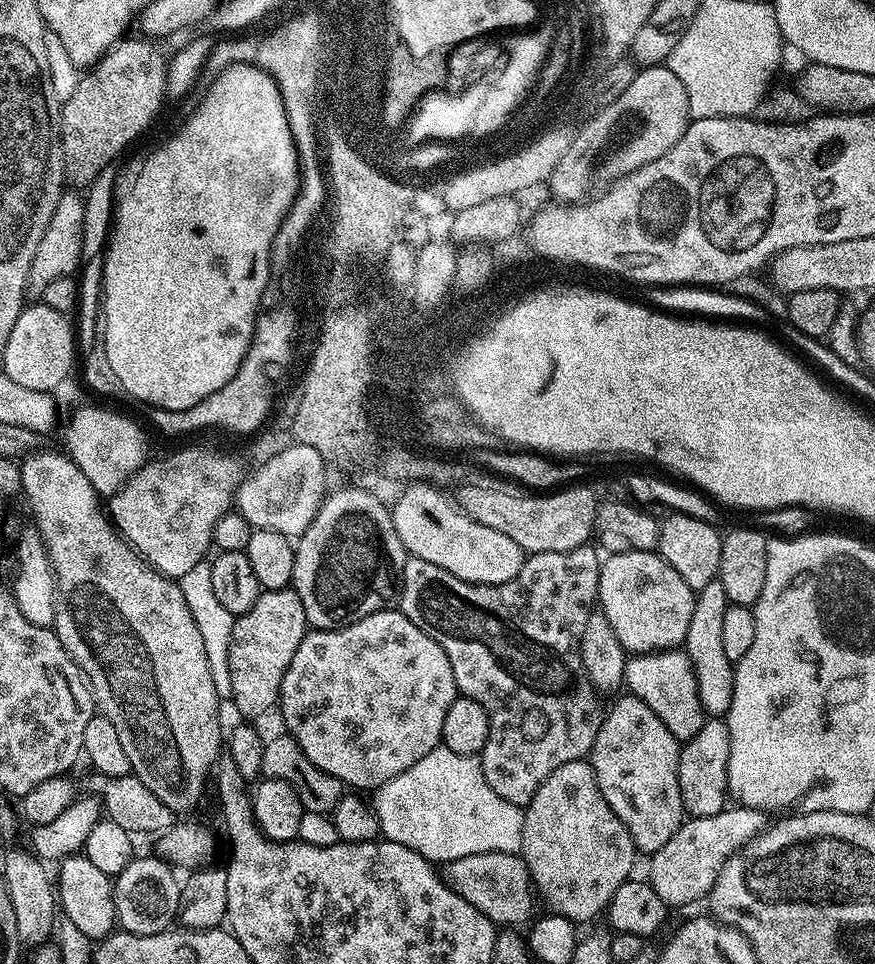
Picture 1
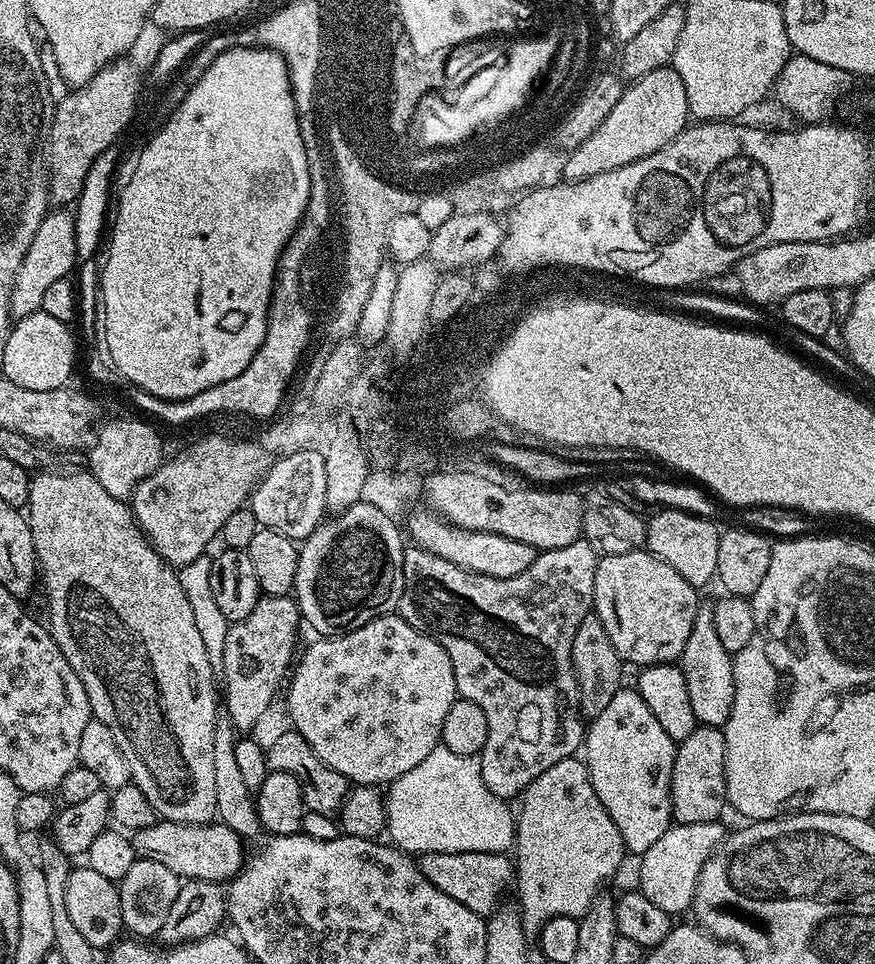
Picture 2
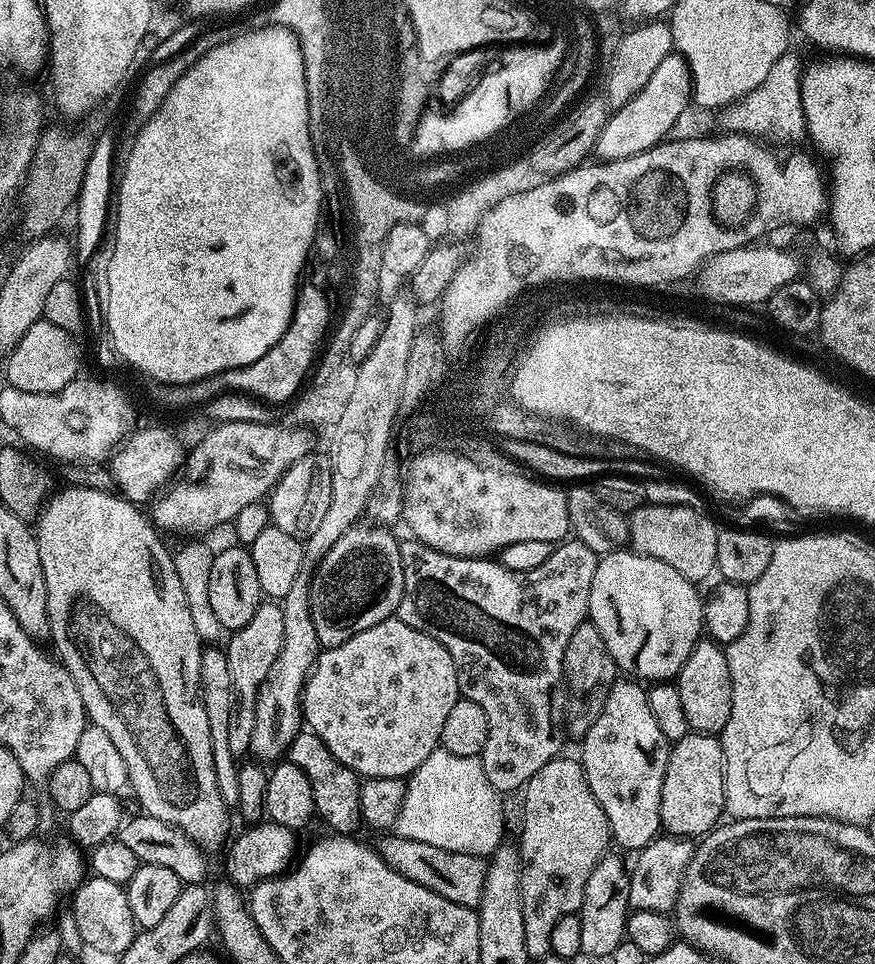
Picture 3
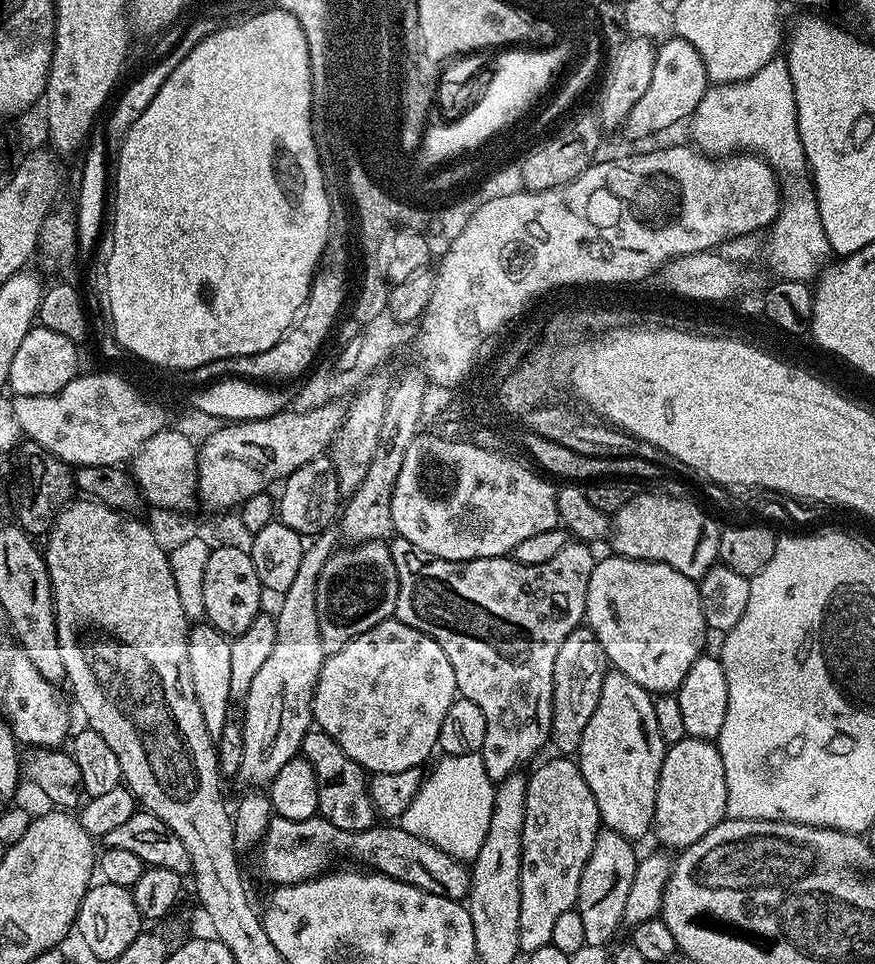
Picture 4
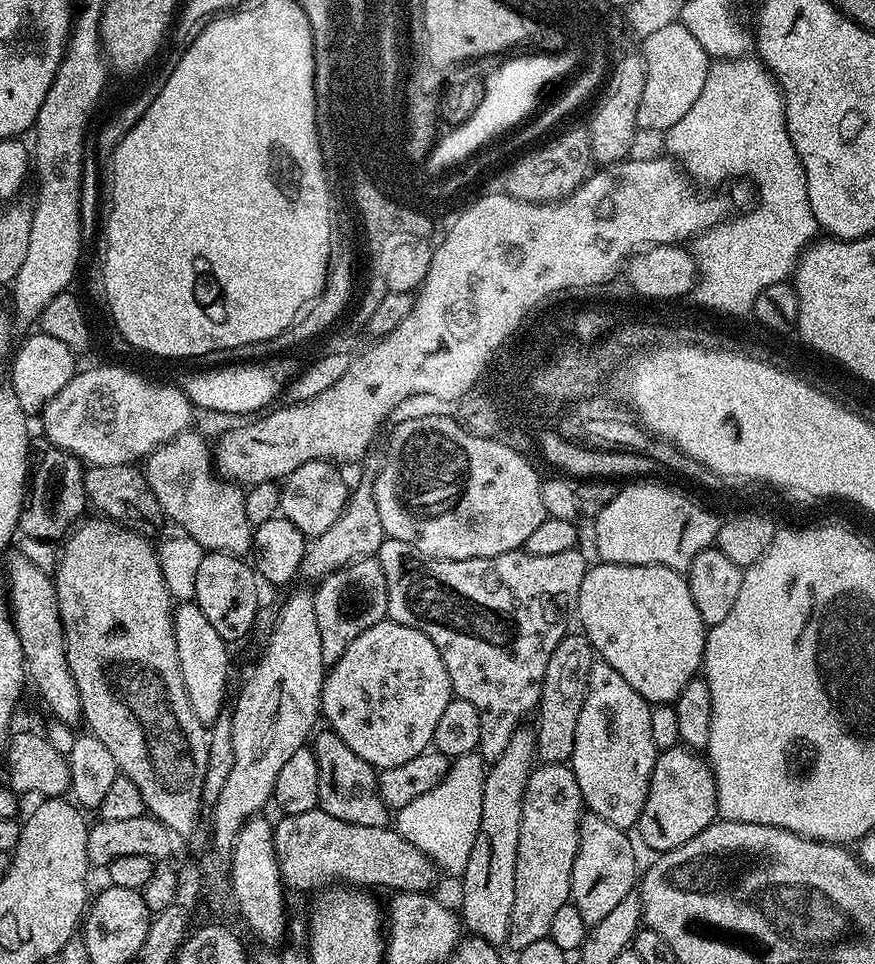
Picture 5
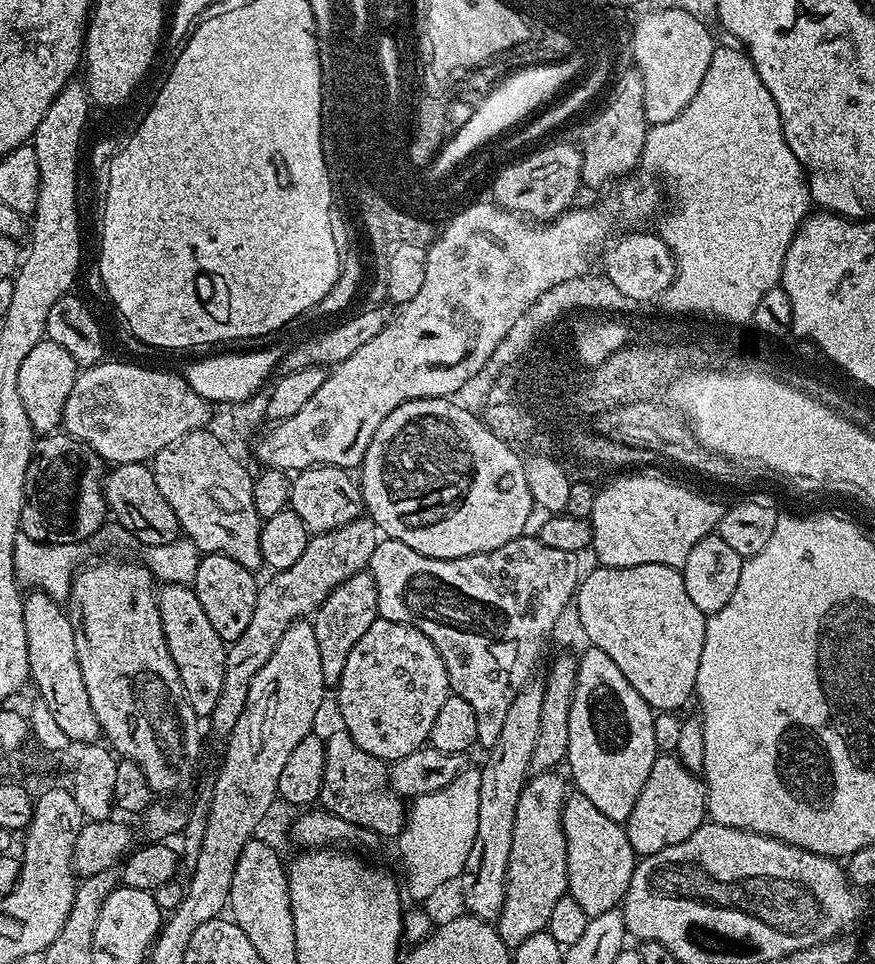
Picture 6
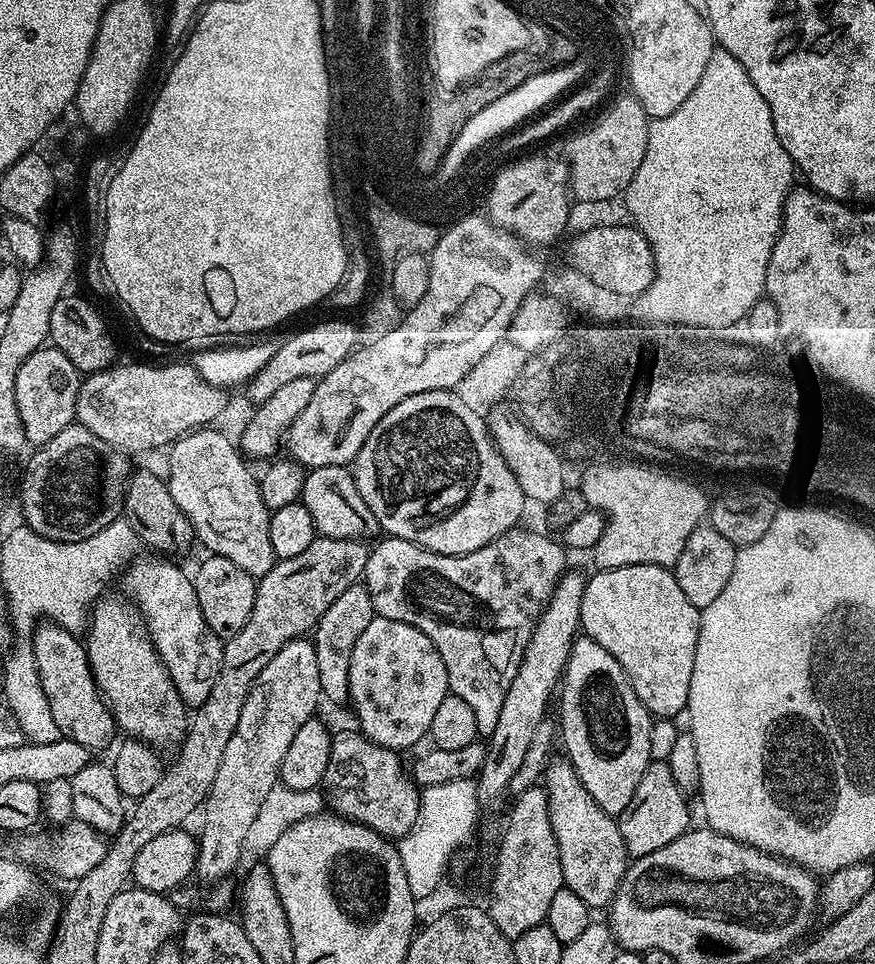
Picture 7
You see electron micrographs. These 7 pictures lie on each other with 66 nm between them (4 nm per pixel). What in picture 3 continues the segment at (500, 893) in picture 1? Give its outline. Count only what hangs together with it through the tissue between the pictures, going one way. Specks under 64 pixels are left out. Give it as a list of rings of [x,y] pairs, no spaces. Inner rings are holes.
[[[384,834],[378,843],[378,851],[383,860],[398,874],[410,878],[418,886],[426,886],[426,890],[434,890],[434,894],[442,894],[442,898],[450,898],[458,906],[479,909],[482,898],[482,886],[486,886],[485,857],[474,854],[462,854],[454,850],[442,850],[442,846],[429,846],[426,842],[414,842],[399,834]]]

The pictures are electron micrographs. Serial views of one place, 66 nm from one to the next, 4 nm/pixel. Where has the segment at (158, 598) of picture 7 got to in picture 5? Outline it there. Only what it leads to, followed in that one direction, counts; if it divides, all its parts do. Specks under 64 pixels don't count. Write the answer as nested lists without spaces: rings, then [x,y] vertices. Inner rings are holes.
[[[194,602],[175,605],[172,625],[178,646],[178,666],[182,666],[182,682],[186,686],[190,706],[194,714],[198,714],[198,722],[210,726],[226,708],[224,695],[228,692],[229,645],[218,634],[218,630],[210,626],[206,614],[202,614],[202,610]]]

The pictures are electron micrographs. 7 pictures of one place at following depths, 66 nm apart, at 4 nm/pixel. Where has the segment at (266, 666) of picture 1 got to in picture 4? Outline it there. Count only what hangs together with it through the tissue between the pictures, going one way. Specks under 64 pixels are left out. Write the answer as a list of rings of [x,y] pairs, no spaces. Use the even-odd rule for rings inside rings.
[[[261,614],[250,622],[250,626],[241,636],[235,637],[230,643],[230,698],[232,703],[226,710],[226,726],[222,726],[222,734],[215,737],[216,761],[220,763],[221,777],[239,777],[242,766],[242,730],[244,729],[243,705],[246,694],[250,690],[250,682],[254,682],[254,674],[258,674],[258,669],[262,662],[274,648],[274,638],[276,637],[276,618],[272,614]]]

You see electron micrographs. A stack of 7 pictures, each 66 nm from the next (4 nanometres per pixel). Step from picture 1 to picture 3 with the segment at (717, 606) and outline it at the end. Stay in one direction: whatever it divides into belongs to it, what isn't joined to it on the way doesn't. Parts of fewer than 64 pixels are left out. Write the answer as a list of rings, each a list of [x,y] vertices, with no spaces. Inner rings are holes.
[[[711,638],[700,639],[694,646],[694,650],[690,650],[690,658],[686,658],[686,666],[682,666],[675,686],[682,694],[682,710],[686,713],[689,729],[707,736],[719,736],[720,731],[726,726],[726,722],[730,722],[732,713],[732,679],[730,678],[727,651]]]

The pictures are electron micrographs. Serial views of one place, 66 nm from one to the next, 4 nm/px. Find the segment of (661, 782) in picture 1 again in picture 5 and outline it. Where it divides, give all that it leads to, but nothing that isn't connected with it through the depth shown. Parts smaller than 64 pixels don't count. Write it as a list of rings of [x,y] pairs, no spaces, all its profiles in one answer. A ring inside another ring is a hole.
[[[603,662],[593,663],[588,675],[586,698],[582,702],[582,714],[578,714],[578,730],[574,730],[574,754],[570,761],[572,772],[580,787],[584,799],[584,807],[591,815],[606,818],[614,826],[632,830],[640,823],[642,806],[646,806],[646,794],[650,786],[650,774],[654,770],[654,762],[658,749],[654,742],[654,734],[650,730],[650,714],[652,708],[648,701],[614,670],[614,666]]]

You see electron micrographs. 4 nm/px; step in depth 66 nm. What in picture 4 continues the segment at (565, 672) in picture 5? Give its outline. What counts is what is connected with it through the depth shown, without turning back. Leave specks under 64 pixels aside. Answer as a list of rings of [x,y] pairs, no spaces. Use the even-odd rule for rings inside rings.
[[[581,626],[566,634],[566,642],[554,658],[554,690],[552,691],[552,734],[551,743],[561,757],[572,758],[579,753],[582,730],[598,706],[598,694],[602,692],[602,678],[610,670],[608,656],[602,650],[602,642],[593,634],[591,628]]]

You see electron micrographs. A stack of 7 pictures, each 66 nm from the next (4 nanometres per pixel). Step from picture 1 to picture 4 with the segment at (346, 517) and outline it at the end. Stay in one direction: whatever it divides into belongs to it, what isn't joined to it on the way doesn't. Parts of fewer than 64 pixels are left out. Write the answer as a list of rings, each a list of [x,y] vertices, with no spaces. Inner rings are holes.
[[[383,540],[344,546],[333,552],[318,578],[316,609],[325,653],[342,650],[358,634],[366,634],[366,630],[389,619],[396,610],[399,581],[392,549]]]

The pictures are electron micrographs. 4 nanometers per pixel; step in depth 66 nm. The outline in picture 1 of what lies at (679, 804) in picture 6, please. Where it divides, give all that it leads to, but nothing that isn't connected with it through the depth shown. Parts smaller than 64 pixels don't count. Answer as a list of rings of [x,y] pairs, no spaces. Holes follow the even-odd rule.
[[[705,719],[702,730],[681,747],[678,782],[685,813],[693,816],[713,816],[723,812],[730,800],[728,763],[730,762],[730,734],[723,719]]]

